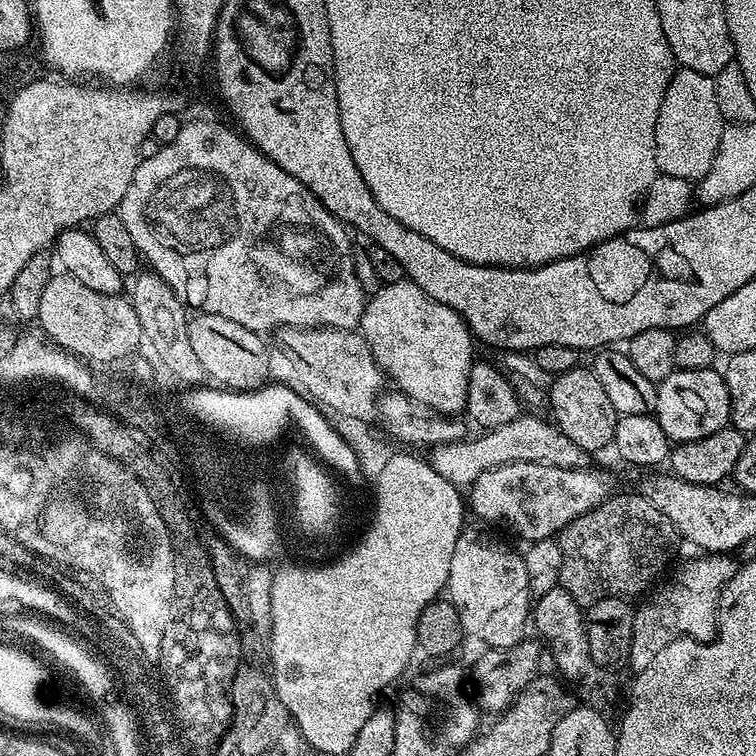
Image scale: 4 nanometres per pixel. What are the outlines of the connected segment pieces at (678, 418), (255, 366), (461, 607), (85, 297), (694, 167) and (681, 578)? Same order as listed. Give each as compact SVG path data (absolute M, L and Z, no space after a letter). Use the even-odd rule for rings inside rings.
M715 367L671 372L657 387L654 415L662 430L666 430L669 441L682 444L729 427L732 411L723 375Z
M197 311L188 321L190 347L199 361L208 369L209 381L224 389L246 391L265 383L268 372L268 352L264 349L265 337L258 332L238 326L219 314Z
M466 528L460 533L451 554L450 574L447 575L446 596L457 608L463 631L480 641L485 647L505 648L523 639L524 626L528 624L532 608L529 575L523 557L506 545L476 531Z
M52 274L42 289L36 316L44 336L56 348L93 365L108 366L113 363L111 360L130 355L142 344L138 314L134 314L134 306L127 295L98 294L98 290L90 290L90 286L82 286L78 278L59 275Z
M687 66L677 69L655 120L655 162L661 174L699 181L708 172L726 121L718 109L715 79Z
M704 554L684 563L668 580L659 584L644 598L646 599L635 609L634 625L631 626L631 654L628 656L629 667L640 671L650 666L655 655L664 650L670 642L683 638L696 640L700 643L711 643L719 632L719 610L721 594L725 585L734 576L739 563L730 554Z

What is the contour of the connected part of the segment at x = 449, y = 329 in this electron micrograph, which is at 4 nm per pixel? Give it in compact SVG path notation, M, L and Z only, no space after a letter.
M410 279L377 287L377 292L367 297L358 331L370 346L372 357L378 362L381 372L397 389L405 392L412 400L422 402L445 414L460 414L467 402L467 379L474 363L472 344L474 337L467 324L450 306L434 302Z

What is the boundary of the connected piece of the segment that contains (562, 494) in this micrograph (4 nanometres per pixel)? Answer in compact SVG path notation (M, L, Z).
M514 462L506 466L498 466L486 470L470 486L470 512L488 524L497 524L500 528L509 528L524 542L546 540L555 537L574 518L594 510L602 501L607 500L613 491L612 484L600 472L592 472L588 468L559 468L546 466L538 462Z

